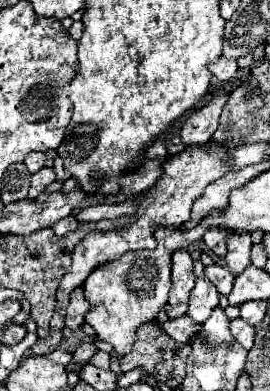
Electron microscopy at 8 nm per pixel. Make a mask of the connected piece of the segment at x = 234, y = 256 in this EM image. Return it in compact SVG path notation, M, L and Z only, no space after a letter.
M248 232L234 234L228 238L226 264L232 274L240 274L242 270L246 270L246 266L250 266L250 248L252 248L252 242Z

